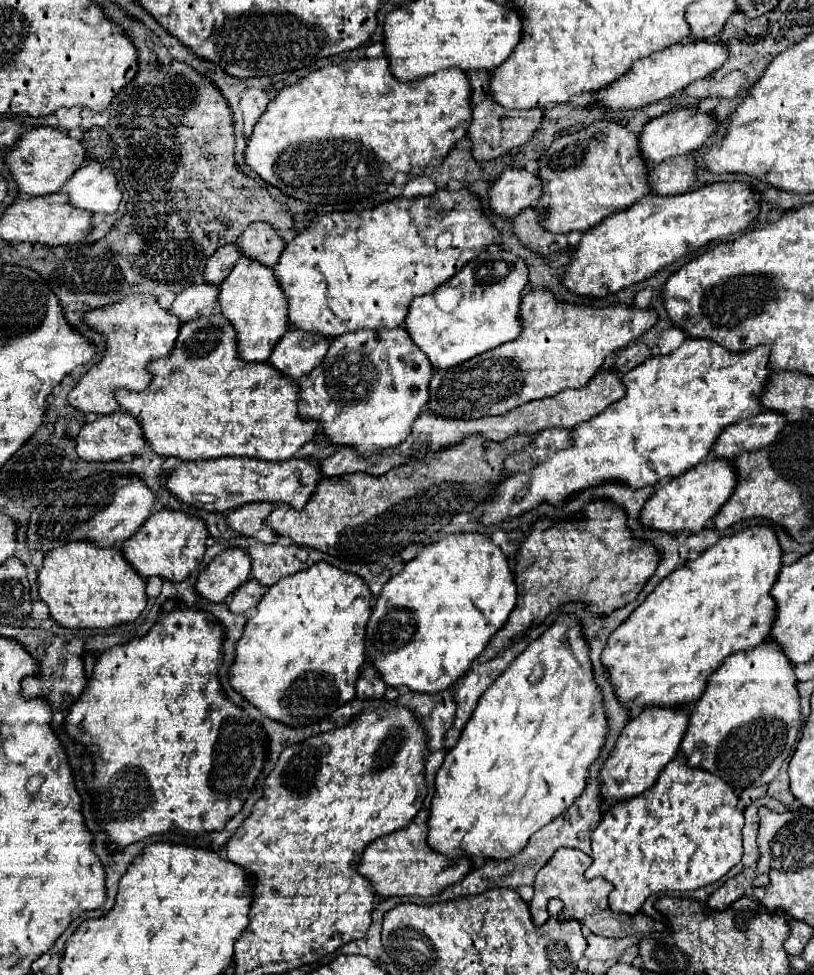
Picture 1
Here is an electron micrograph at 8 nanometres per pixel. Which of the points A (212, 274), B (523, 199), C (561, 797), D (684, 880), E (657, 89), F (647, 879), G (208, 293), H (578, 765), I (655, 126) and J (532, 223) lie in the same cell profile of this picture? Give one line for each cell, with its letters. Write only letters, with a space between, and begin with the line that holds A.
A
B
C H
D F
E
G
I
J

